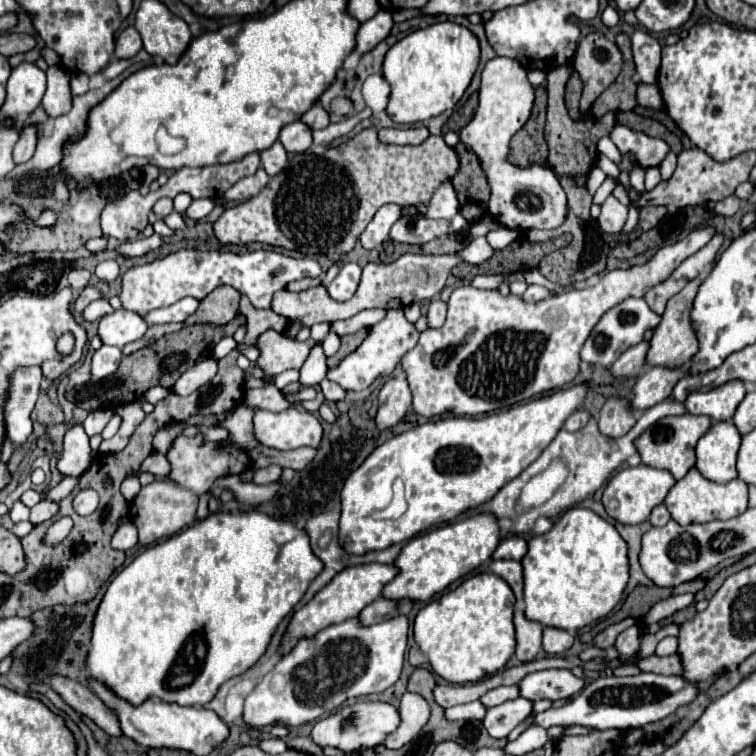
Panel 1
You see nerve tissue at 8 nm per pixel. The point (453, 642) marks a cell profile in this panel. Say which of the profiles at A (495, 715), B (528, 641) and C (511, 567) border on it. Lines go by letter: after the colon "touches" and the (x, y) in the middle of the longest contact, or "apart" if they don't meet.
A: apart
B: touches (514, 632)
C: touches (505, 582)

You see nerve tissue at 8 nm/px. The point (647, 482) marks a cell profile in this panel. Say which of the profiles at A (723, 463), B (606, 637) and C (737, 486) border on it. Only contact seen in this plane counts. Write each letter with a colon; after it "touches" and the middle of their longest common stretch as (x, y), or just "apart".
A: apart
B: apart
C: touches (669, 491)

